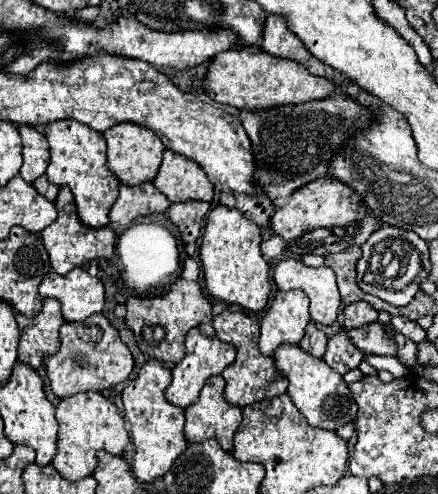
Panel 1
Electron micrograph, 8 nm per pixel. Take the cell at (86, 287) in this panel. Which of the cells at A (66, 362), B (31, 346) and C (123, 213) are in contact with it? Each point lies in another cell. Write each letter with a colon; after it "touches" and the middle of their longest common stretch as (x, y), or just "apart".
A: touches (84, 319)
B: touches (59, 306)
C: apart

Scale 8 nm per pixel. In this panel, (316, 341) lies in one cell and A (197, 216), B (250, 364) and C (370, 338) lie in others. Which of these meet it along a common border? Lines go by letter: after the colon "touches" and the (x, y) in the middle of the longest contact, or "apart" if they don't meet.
A: apart
B: apart
C: apart

